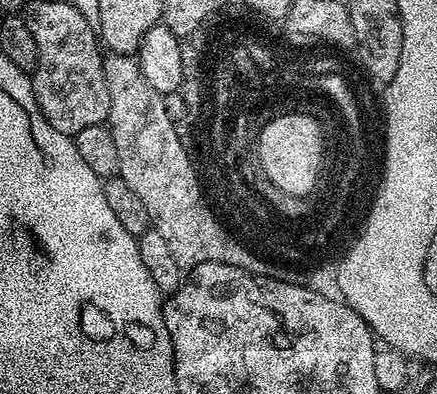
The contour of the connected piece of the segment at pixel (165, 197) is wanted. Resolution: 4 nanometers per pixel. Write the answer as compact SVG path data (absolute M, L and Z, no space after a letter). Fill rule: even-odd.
M106 54L103 58L103 73L107 81L107 93L111 93L113 129L124 167L119 178L127 181L139 201L143 201L152 230L158 231L167 240L167 246L181 268L192 269L204 263L222 263L252 271L254 275L282 278L282 268L278 264L267 260L258 262L248 251L242 250L237 242L233 242L217 223L213 223L213 215L205 210L185 159L165 161L165 143L155 143L159 137L155 133L171 125L173 115L169 112L166 96L160 95L149 84L147 77L143 77L143 69L136 58L131 55Z

